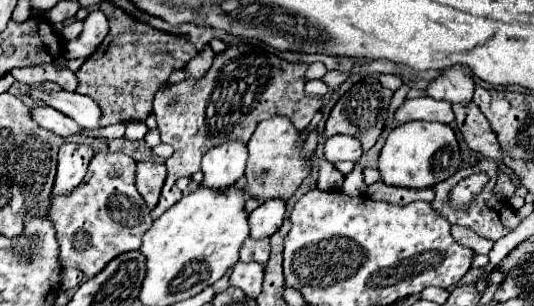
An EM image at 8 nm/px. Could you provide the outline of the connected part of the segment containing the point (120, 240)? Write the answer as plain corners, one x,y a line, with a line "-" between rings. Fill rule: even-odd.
101,152
95,154
95,160
89,164
87,176
83,182
71,190
69,194
61,194
53,200
49,208
49,218
57,232
59,242
59,262
63,268
73,266
79,268
87,278
93,278
93,274
101,272
109,260
113,260
117,254
137,250
141,246
143,234
151,228
153,220
149,214
149,208
145,206
145,200
135,188
135,160
121,152

